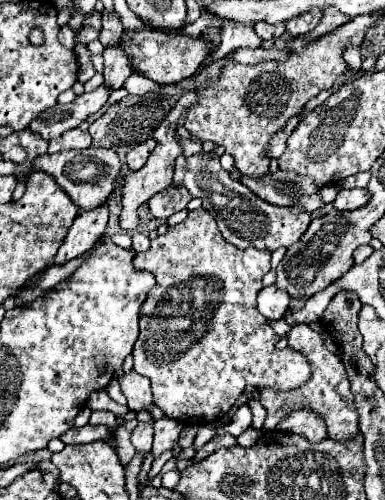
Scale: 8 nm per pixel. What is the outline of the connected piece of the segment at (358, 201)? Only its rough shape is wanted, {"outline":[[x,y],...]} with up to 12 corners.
{"outline":[[341,190],[337,210],[355,210],[369,202],[369,190]]}

